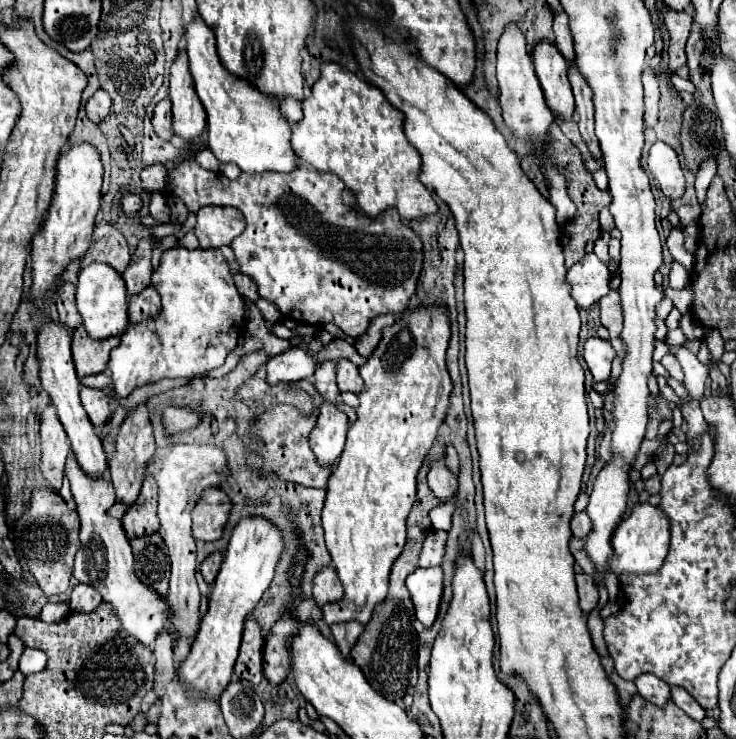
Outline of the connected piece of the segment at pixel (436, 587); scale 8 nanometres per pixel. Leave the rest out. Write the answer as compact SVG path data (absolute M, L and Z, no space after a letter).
M417 568L407 576L407 588L419 622L423 622L423 626L431 626L437 618L443 596L443 568Z

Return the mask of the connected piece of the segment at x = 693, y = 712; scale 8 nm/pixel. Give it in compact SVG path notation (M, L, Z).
M671 688L671 694L673 694L673 702L687 714L691 716L693 720L701 722L705 718L705 710L695 702L695 698L691 698L687 694L687 690L681 690L681 688Z

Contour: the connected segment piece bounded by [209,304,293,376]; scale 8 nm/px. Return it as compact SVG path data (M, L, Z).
M247 304L247 332L239 338L237 348L227 356L225 364L219 370L213 370L209 376L225 376L227 372L231 372L237 366L241 356L245 356L249 352L265 350L269 356L275 356L289 348L293 348L293 344L289 340L281 340L267 330L259 308L255 304Z

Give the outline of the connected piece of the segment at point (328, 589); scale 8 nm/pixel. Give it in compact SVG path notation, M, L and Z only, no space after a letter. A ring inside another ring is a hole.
M331 566L323 568L313 582L313 600L319 606L323 606L329 604L331 600L341 600L341 598L343 598L343 586L339 584L337 572Z

